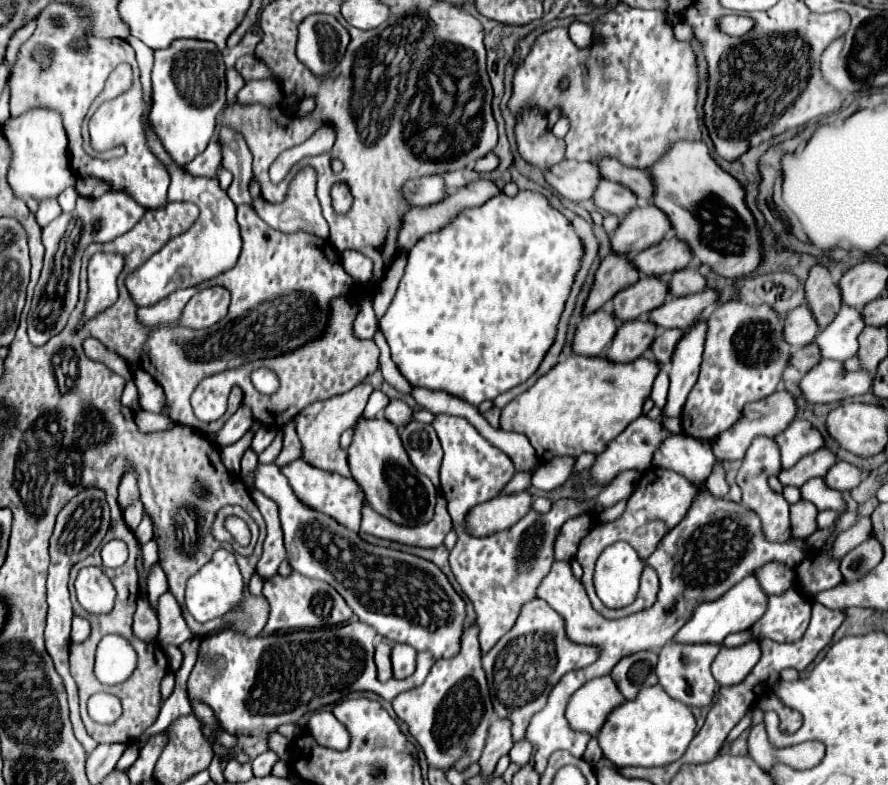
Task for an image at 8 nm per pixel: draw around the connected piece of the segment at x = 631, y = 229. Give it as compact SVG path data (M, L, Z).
M654 205L632 209L610 237L610 249L614 255L636 255L654 243L660 243L670 229L666 215Z

